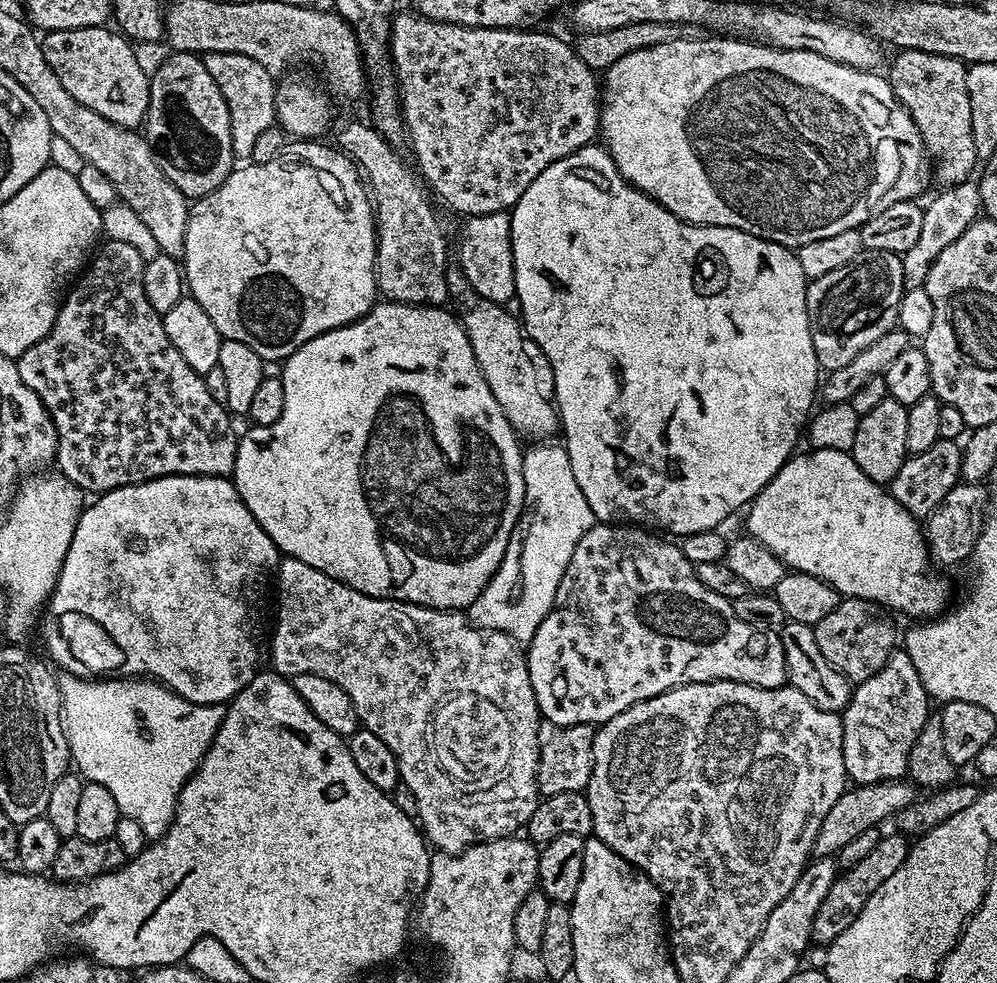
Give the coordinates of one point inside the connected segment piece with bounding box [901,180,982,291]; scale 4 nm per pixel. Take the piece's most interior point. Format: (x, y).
(945, 217)

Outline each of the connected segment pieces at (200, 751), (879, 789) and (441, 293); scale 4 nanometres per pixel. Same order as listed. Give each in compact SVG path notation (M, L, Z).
M64 674L59 677L58 683L60 685L60 721L64 723L64 737L68 743L71 763L75 767L76 764L80 767L78 769L79 775L85 781L98 786L106 786L106 790L110 790L110 794L114 798L114 802L118 802L120 815L126 818L134 818L138 822L138 826L142 826L142 834L146 834L149 841L159 840L165 830L172 825L182 786L196 773L196 767L204 761L204 756L208 753L214 734L220 729L220 723L224 721L225 705L195 704L151 678L85 678Z
M907 779L887 780L881 784L857 784L849 787L830 806L826 818L822 818L822 826L818 826L818 838L814 838L812 856L835 857L842 850L842 846L848 845L853 838L858 838L862 830L880 828L883 820L891 821L902 809L915 804L918 799L918 792Z
M371 123L348 124L337 134L336 140L340 151L360 169L370 189L376 213L377 293L393 304L447 305L450 300L450 248L448 252L448 240L436 217L433 197L421 177L404 165L403 158L396 153L397 149Z

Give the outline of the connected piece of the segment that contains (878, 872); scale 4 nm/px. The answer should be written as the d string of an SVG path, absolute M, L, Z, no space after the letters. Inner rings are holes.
M903 834L891 835L881 835L878 846L874 846L874 850L870 850L870 854L866 854L866 858L858 862L858 866L837 875L834 886L830 886L830 894L822 898L822 906L818 906L818 914L814 918L812 939L817 945L832 944L834 938L838 938L838 934L842 934L842 930L846 930L846 926L850 926L850 922L854 922L854 918L862 914L862 906L870 902L870 894L874 894L874 890L878 890L878 886L882 886L882 882L886 882L886 878L890 878L890 874L894 874L894 870L898 870L902 862L906 862L910 847L909 837Z

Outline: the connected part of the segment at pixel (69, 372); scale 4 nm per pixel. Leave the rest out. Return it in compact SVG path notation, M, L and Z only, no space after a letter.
M105 239L99 245L95 255L91 257L90 263L83 269L82 275L71 285L70 291L65 295L50 334L46 334L46 338L30 346L30 350L23 352L16 360L16 369L18 374L22 374L22 382L26 382L26 386L30 386L34 394L38 394L38 398L46 406L56 427L58 446L56 447L55 467L61 476L74 482L85 494L112 492L122 486L144 484L147 480L157 480L163 476L223 476L228 478L231 477L236 465L238 436L237 433L232 433L232 424L228 421L230 413L221 401L213 398L210 390L206 390L203 375L190 370L182 354L178 354L178 350L170 346L170 338L166 338L164 329L164 317L154 310L154 306L150 306L149 300L146 299L146 290L142 287L144 262L142 254L138 254L134 246L126 246L126 242Z

